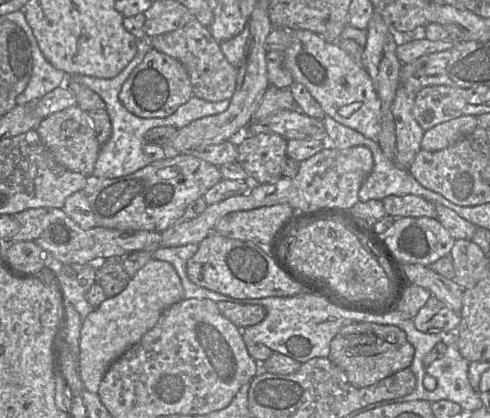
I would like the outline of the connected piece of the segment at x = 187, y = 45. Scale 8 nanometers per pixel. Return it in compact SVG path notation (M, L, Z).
M193 19L182 28L148 40L151 49L175 58L185 67L193 96L209 102L220 102L232 98L236 87L237 68L227 61L208 27L202 25L198 20Z

